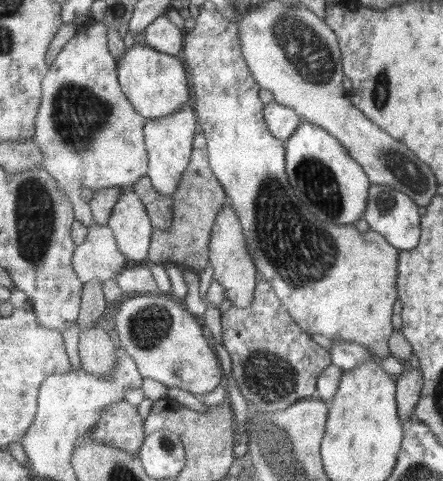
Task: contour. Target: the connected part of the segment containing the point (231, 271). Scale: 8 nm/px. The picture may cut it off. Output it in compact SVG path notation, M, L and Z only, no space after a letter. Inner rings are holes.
M224 205L216 217L215 228L212 229L211 262L214 268L213 280L224 288L226 300L232 302L231 306L248 308L255 298L257 270L243 234L242 223L231 205Z

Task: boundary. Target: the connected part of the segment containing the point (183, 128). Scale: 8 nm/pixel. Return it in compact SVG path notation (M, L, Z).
M193 103L184 105L184 109L167 117L149 120L147 123L147 146L151 156L150 178L158 191L175 196L184 178L184 173L192 163L194 152L194 128L196 116L192 110Z

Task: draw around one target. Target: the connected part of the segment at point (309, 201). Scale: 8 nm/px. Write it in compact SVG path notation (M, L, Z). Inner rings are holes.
M302 121L294 134L284 142L285 148L285 171L287 179L294 194L300 199L302 204L318 220L326 223L352 224L363 218L367 206L367 198L371 182L363 168L358 165L349 155L348 151L323 128L316 124Z

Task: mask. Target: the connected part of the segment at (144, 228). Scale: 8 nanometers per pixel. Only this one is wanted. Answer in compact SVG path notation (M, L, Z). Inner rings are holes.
M124 187L124 194L107 224L116 232L120 250L135 264L148 261L154 240L155 226L147 204L133 187Z

